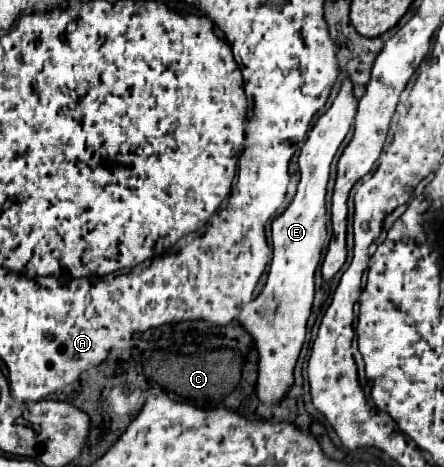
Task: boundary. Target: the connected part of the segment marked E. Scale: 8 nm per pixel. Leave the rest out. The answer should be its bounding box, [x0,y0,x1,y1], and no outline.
[239,80,357,404]

